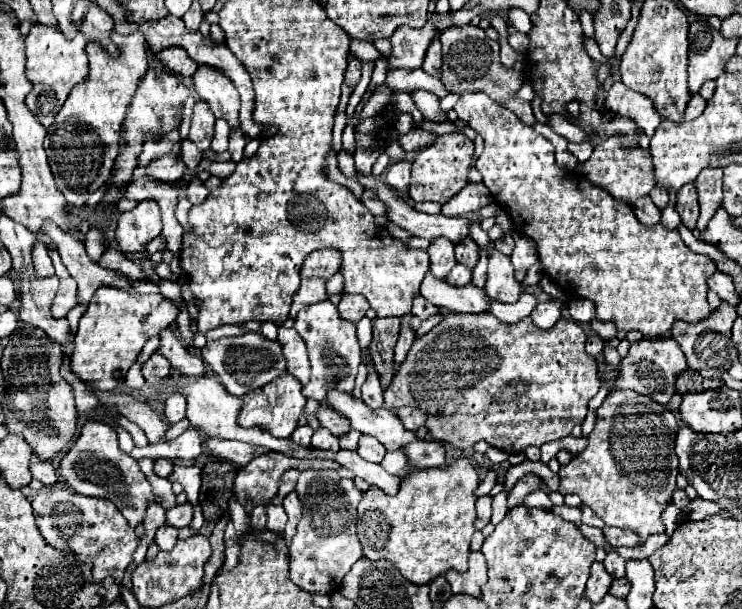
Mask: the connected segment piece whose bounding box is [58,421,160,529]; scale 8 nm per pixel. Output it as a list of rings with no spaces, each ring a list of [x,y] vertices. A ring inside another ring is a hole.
[[[98,421],[84,423],[78,441],[62,457],[58,473],[76,493],[112,501],[132,529],[136,529],[144,521],[150,503],[160,503],[160,497],[154,495],[150,481],[146,479],[146,475],[142,475],[138,461],[120,451],[116,429]]]

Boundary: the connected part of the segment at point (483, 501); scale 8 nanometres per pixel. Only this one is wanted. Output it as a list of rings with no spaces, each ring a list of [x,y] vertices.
[[[484,495],[476,501],[476,511],[478,511],[478,519],[476,519],[476,529],[484,529],[488,523],[490,523],[490,513],[492,513],[492,497],[490,495]]]

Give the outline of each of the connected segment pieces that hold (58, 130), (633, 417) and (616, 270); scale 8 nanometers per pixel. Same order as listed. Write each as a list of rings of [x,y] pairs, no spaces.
[[[140,31],[132,35],[114,33],[112,41],[122,49],[120,57],[116,59],[102,51],[98,45],[86,45],[90,61],[90,79],[72,89],[64,107],[56,115],[52,131],[48,129],[44,141],[48,163],[56,177],[56,185],[64,195],[94,193],[108,183],[120,149],[122,119],[140,79],[148,71],[146,45],[144,35]]]
[[[614,391],[596,411],[596,425],[594,431],[588,435],[586,449],[572,457],[568,465],[561,467],[558,491],[562,495],[576,493],[582,503],[588,505],[606,525],[624,527],[638,533],[640,545],[644,545],[650,535],[664,533],[662,513],[672,503],[672,493],[676,489],[678,477],[678,457],[674,453],[676,433],[678,421],[668,407],[634,391]]]
[[[464,93],[456,103],[458,117],[484,137],[484,151],[476,161],[484,185],[490,189],[492,199],[510,213],[514,229],[518,233],[534,239],[540,255],[540,263],[550,279],[576,297],[594,301],[596,319],[610,321],[618,331],[640,331],[642,335],[656,339],[666,335],[674,321],[698,323],[710,317],[708,307],[708,285],[710,273],[716,273],[715,263],[706,255],[690,251],[678,229],[666,229],[664,225],[642,225],[632,205],[616,201],[604,189],[598,189],[580,173],[564,171],[554,161],[554,145],[536,133],[532,127],[524,125],[510,109],[490,101],[486,93]]]

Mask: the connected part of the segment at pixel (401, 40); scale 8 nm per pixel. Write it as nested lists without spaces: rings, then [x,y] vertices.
[[[426,23],[422,29],[412,29],[412,27],[398,29],[390,37],[390,41],[392,41],[392,55],[388,57],[390,67],[392,69],[422,67],[422,57],[426,57],[426,49],[430,47],[430,41],[438,33],[440,33],[440,29],[434,23]]]

